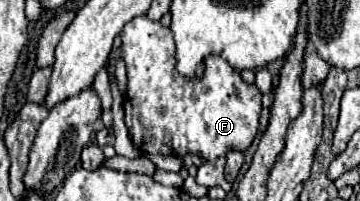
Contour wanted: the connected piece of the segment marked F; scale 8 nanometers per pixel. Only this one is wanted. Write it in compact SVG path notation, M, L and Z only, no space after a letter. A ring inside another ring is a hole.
M148 16L134 18L120 32L122 58L128 70L128 86L124 96L124 122L134 146L142 154L154 156L178 156L198 154L204 162L214 162L228 152L246 152L258 134L258 120L262 110L262 92L256 84L246 84L236 68L232 68L220 56L204 58L202 78L186 78L176 70L176 48L170 28L160 22L152 22Z

